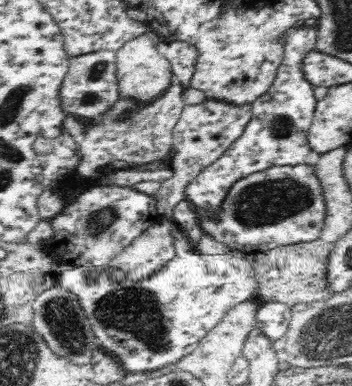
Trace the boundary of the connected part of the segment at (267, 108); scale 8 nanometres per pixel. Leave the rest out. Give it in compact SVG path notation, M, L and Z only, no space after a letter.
M310 22L287 29L281 35L284 46L282 63L266 93L252 101L251 120L244 133L212 165L204 167L192 183L188 183L185 192L187 201L199 213L216 217L232 184L244 176L269 167L304 164L313 157L307 135L315 114L317 99L313 90L315 86L304 77L302 62L307 53L316 47L316 29L317 24Z

